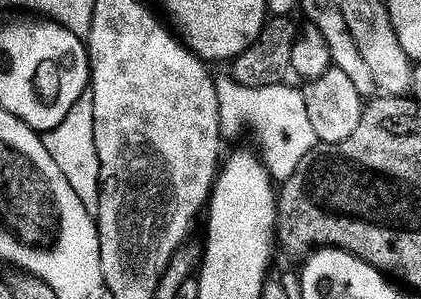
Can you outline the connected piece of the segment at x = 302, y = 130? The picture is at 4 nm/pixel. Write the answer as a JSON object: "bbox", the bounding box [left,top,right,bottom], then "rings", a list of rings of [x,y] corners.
{"bbox":[215,71,318,183],"rings":[[[225,71],[215,77],[218,136],[223,139],[233,137],[238,133],[239,125],[251,126],[261,143],[265,169],[279,183],[290,177],[303,155],[318,142],[311,119],[307,116],[302,90],[287,84],[282,81],[261,87],[245,87],[238,85]]]}

